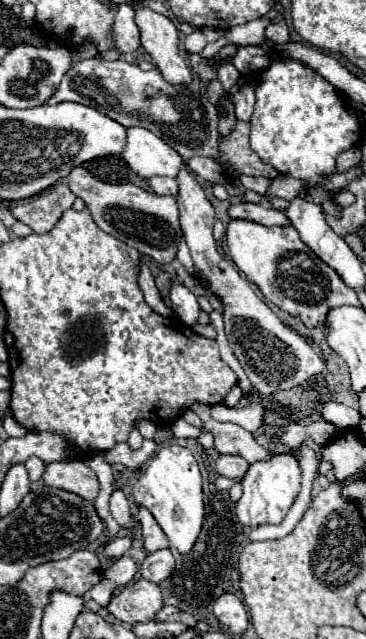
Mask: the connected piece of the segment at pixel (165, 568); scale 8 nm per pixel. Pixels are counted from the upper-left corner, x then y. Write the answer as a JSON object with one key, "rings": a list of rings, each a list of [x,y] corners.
{"rings":[[[159,549],[155,553],[149,553],[141,563],[141,575],[153,583],[165,581],[173,573],[173,569],[175,569],[175,557],[171,549]]]}

